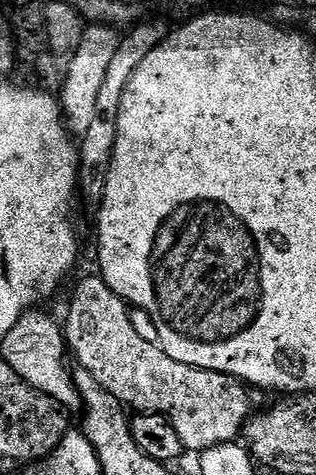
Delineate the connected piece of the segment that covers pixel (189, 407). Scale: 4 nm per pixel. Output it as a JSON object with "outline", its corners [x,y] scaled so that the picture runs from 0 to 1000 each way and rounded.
{"outline":[[[294,579],[250,594],[222,632],[222,659],[203,672],[203,705],[231,756],[237,749],[256,775],[278,779],[313,813],[342,821],[342,829],[367,836],[402,861],[427,859],[421,865],[437,872],[494,867],[503,876],[532,878],[557,914],[570,914],[579,945],[601,949],[604,943],[614,956],[636,956],[646,945],[687,935],[750,928],[797,876],[782,811],[703,783],[611,775],[582,762],[557,762],[557,754],[532,754],[525,739],[484,714],[459,716],[437,701],[434,686],[411,676],[415,651],[399,634],[329,596],[320,579]]]}

